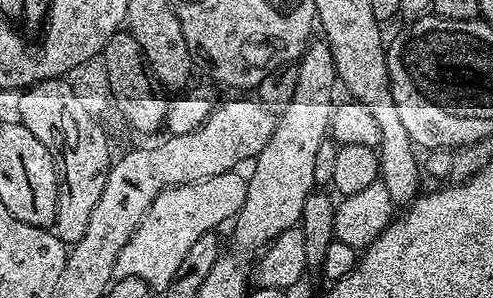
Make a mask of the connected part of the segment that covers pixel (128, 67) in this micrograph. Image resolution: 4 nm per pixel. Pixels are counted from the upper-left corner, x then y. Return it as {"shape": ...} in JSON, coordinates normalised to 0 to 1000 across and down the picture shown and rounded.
{"shape":[[[239,104],[211,151],[207,258],[211,272],[219,268],[219,299],[227,309],[227,339],[235,349],[237,372],[252,389],[254,413],[272,443],[316,446],[333,433],[333,389],[341,369],[343,329],[331,326],[333,312],[302,242],[290,171],[262,104]]]}

